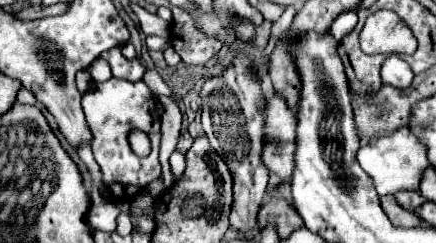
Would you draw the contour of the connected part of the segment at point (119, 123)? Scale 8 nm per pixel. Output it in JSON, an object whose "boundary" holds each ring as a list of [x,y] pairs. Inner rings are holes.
{"boundary":[[[111,77],[105,83],[93,83],[89,85],[87,93],[83,95],[83,111],[87,125],[93,133],[93,155],[101,169],[101,181],[105,187],[109,185],[121,185],[123,189],[143,189],[147,183],[159,179],[161,175],[161,163],[159,163],[159,113],[155,111],[155,99],[149,91],[149,87],[143,81],[131,83],[117,77]],[[131,129],[141,129],[151,139],[151,155],[149,157],[137,157],[129,143],[127,133]]]}

